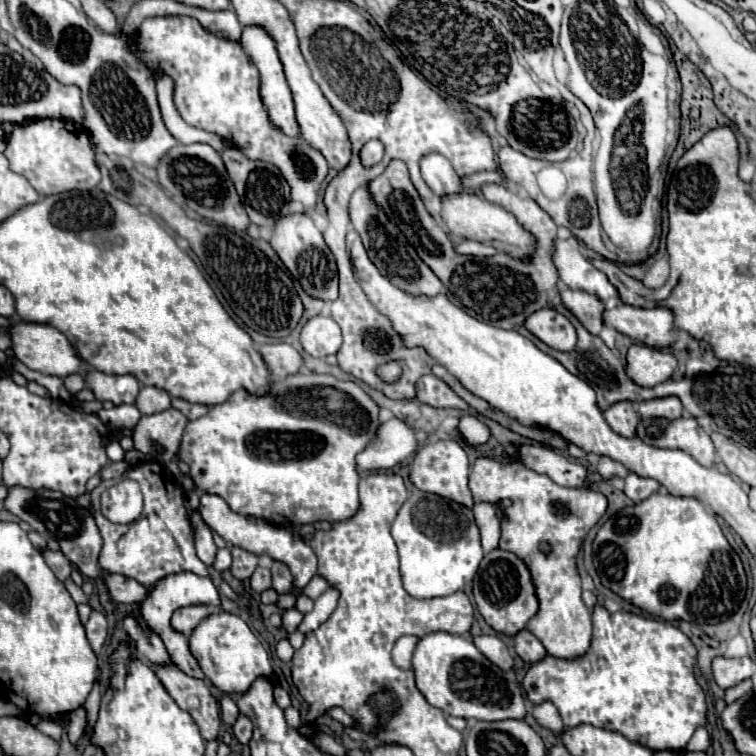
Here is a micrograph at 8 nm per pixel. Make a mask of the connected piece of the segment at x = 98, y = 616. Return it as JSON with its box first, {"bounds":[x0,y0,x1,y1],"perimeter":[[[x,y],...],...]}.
{"bounds":[84,611,108,653],"perimeter":[[[92,611],[88,623],[84,625],[86,627],[86,635],[88,635],[88,641],[92,645],[92,649],[98,653],[108,637],[108,621],[106,617],[100,613],[100,611]]]}

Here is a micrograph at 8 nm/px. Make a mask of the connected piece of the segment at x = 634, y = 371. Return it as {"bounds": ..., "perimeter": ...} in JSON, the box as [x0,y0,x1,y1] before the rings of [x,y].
{"bounds":[626,345,676,387],"perimeter":[[[632,345],[628,349],[626,361],[628,377],[640,387],[654,387],[664,383],[676,371],[676,357],[668,349]]]}

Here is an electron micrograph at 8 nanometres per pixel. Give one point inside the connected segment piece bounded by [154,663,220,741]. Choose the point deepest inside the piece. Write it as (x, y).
(192, 695)

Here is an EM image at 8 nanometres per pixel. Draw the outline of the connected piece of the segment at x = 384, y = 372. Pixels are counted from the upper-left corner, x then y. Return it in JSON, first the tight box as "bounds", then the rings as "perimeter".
{"bounds":[378,361,402,383],"perimeter":[[[390,361],[390,363],[378,365],[378,377],[384,383],[396,383],[400,379],[400,373],[402,373],[402,367],[400,367],[398,361]]]}

